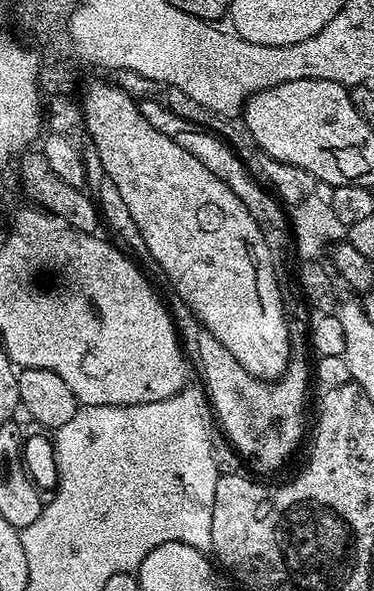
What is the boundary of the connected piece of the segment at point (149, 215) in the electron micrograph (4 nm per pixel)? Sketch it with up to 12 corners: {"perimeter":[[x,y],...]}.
{"perimeter":[[127,88],[86,137],[174,293],[250,375],[292,360],[246,203]]}

